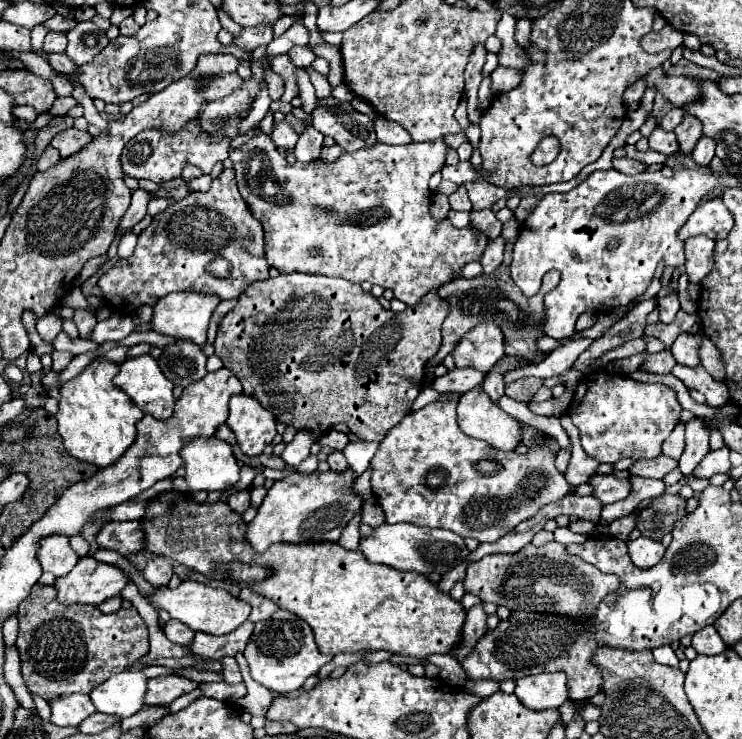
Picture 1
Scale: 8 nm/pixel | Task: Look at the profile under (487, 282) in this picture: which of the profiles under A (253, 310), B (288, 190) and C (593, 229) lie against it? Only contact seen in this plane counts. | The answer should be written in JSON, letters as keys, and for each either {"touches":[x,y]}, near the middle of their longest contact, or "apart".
{"A":{"touches":[440,330]},"B":{"touches":[449,281]},"C":{"touches":[517,285]}}

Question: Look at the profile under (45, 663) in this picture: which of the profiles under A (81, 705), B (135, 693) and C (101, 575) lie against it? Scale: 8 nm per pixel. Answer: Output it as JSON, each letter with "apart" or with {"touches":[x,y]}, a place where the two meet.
{"A":{"touches":[68,694]},"B":{"touches":[108,678]},"C":{"touches":[70,604]}}

